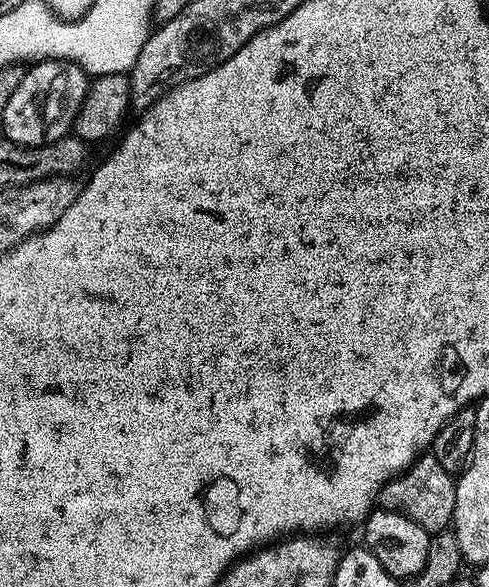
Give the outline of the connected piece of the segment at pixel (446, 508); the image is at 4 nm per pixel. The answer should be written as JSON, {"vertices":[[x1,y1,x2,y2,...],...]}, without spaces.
{"vertices":[[423,453,414,460,412,466,395,475,394,478,388,480,382,486,377,502,380,504,381,510,395,511,401,515,407,515,412,521,416,521,416,525,420,525,420,529,431,533,445,531,454,522,457,488,458,485,455,476,450,475,448,469,444,469,444,465,440,465,440,461,436,461,436,457,432,453]]}

